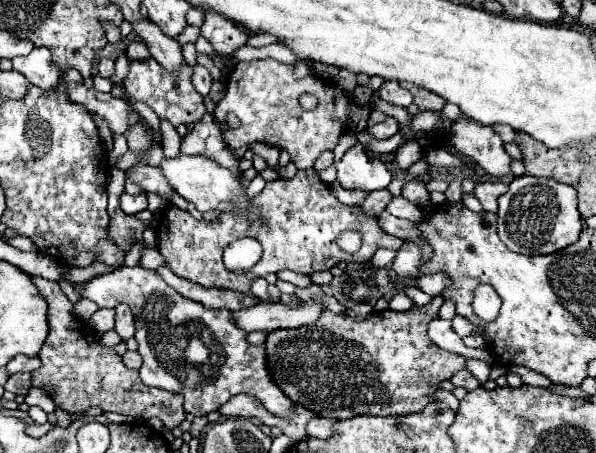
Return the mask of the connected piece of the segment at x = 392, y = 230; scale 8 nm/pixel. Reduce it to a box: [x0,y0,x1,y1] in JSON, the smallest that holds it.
[378,211,432,261]

